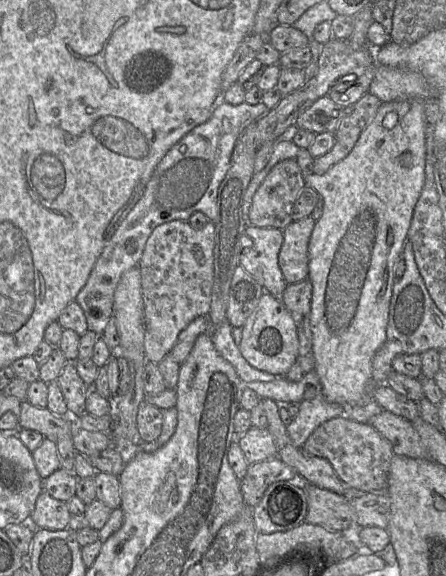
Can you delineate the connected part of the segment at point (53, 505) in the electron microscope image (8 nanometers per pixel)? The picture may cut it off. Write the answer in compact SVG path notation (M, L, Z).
M44 490L36 499L30 525L52 531L68 528L71 513L67 503L53 498Z

